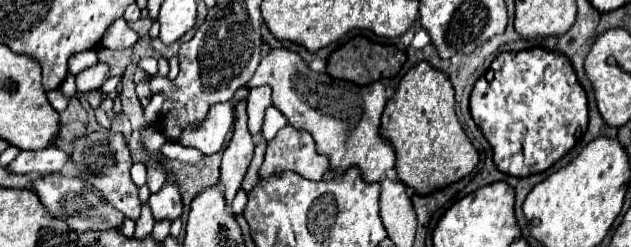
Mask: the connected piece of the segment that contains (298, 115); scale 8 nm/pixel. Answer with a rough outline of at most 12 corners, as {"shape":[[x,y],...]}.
{"shape":[[269,49],[247,85],[313,135],[333,171],[381,181],[395,149],[379,133],[381,81],[365,87]]}

